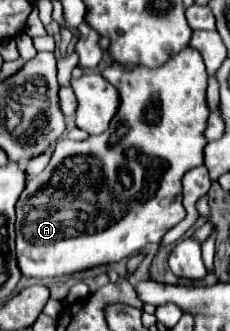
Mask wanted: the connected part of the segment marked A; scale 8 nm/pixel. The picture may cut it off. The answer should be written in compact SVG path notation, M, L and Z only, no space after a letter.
M185 47L183 51L179 51L171 61L167 61L165 65L157 67L157 69L147 69L147 67L135 67L131 71L125 71L119 65L111 65L101 73L111 85L115 85L119 89L121 95L121 105L119 105L119 113L113 117L109 129L101 135L89 137L85 141L71 141L71 139L61 139L57 141L55 153L49 161L49 165L27 183L23 195L17 201L17 265L19 271L25 277L59 277L59 275L69 275L75 271L83 271L95 265L109 265L115 261L121 261L125 257L131 257L135 253L139 253L141 249L145 249L145 245L149 243L159 243L161 237L175 227L179 221L183 221L185 217L185 209L183 209L183 189L181 189L181 177L185 171L197 167L203 163L203 147L205 147L205 137L203 131L207 127L207 103L205 103L205 89L207 89L207 69L205 63L201 59L201 53L193 47Z

